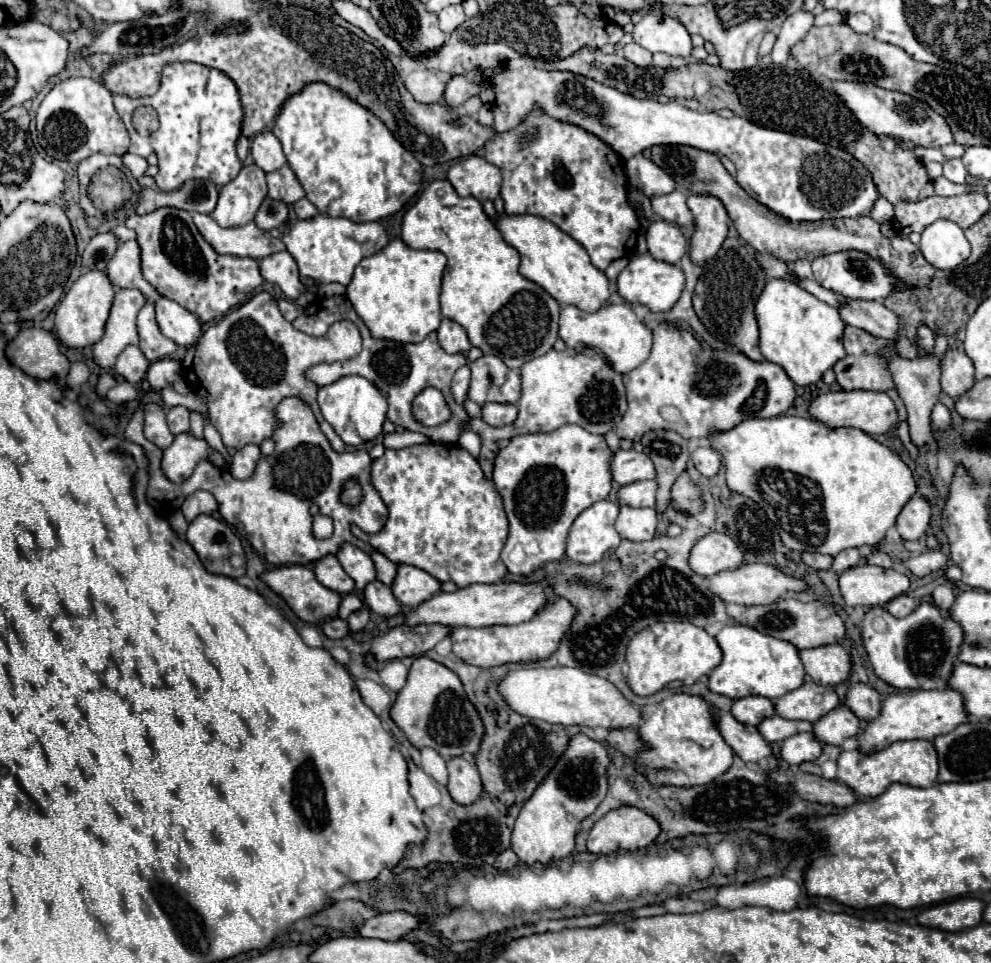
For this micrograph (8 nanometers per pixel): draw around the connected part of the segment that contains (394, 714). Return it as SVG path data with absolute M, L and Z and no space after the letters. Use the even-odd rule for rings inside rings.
M427 656L413 660L407 682L391 706L391 718L415 748L433 748L445 756L445 760L465 754L475 756L485 734L483 720L469 702L459 676Z

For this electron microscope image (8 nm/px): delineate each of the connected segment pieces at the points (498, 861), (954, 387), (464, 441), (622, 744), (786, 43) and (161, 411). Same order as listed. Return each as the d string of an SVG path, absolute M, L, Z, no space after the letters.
M505 850L505 852L501 852L501 854L495 858L493 866L495 866L497 870L505 872L505 870L511 870L517 862L519 862L519 858L515 856L515 852L513 852L513 850Z
M947 348L941 360L941 390L947 392L951 398L961 396L973 386L973 362L969 356L957 348Z
M465 430L461 436L459 436L459 442L457 442L461 448L465 448L471 456L475 456L475 458L479 458L479 448L481 448L481 440L479 440L479 436L475 434L475 432L471 432L471 430Z
M619 728L619 730L609 730L607 734L607 744L619 752L623 752L625 756L633 758L637 756L637 748L641 748L641 744L637 744L637 732L629 730L629 728Z
M801 8L801 10L797 10L795 14L791 14L783 22L783 26L779 30L779 36L777 36L777 42L773 46L773 52L771 52L771 58L773 58L775 64L785 64L787 62L789 48L795 42L799 42L799 40L805 38L805 34L809 32L809 28L813 26L813 18L815 16L811 12L807 12L807 10Z
M149 402L149 404L143 406L143 412L145 412L145 424L143 424L145 438L149 442L153 442L155 446L159 446L159 448L167 448L173 442L173 438L175 438L169 432L167 422L165 422L167 408L157 404L157 402Z

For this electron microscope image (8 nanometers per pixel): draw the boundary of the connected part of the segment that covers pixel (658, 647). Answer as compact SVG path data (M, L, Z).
M655 622L639 630L627 644L625 652L629 674L627 684L637 696L649 696L669 686L671 682L681 682L685 686L695 684L701 676L709 674L721 662L721 648L715 638L711 638L703 628L689 622Z

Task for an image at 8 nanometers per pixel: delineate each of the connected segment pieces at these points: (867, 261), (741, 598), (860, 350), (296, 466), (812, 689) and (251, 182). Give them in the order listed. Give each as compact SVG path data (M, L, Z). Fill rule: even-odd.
M845 250L845 252L835 252L829 256L819 256L813 260L813 274L815 280L827 288L833 290L845 298L853 300L877 300L883 302L889 294L897 290L897 278L885 268L885 264L877 258L871 258L865 252L859 250Z
M743 564L735 570L723 570L709 578L709 590L719 596L725 604L773 604L773 600L785 596L787 592L803 592L805 584L801 580L793 580L791 576L785 576L781 570L767 566L767 564Z
M845 326L843 332L843 346L845 346L845 358L839 360L833 370L837 376L837 382L843 390L873 390L873 392L885 392L889 388L893 388L893 380L889 380L889 372L885 372L885 360L881 360L881 356L877 356L877 348L881 348L881 344L889 344L889 340L877 340L875 336L871 336L865 330L853 328L853 326Z
M289 396L289 398L283 398L277 406L275 406L275 418L277 418L277 428L273 432L273 442L275 442L275 450L273 450L273 456L261 456L261 460L257 462L255 466L255 472L251 478L247 480L237 480L233 478L227 470L223 468L217 468L213 466L207 458L203 458L195 472L191 474L191 478L187 478L179 492L183 496L189 496L197 490L207 490L215 496L217 504L219 504L219 514L223 516L223 520L231 526L235 526L235 530L245 538L249 540L249 544L255 548L255 552L259 556L265 556L267 562L275 564L275 566L281 566L281 564L311 564L311 562L317 562L321 560L323 556L327 554L335 554L337 548L343 544L343 542L351 542L355 544L357 548L361 548L363 552L371 554L373 548L369 548L369 544L361 542L359 538L355 538L351 534L351 524L357 524L363 532L367 534L375 534L379 532L385 522L387 522L387 508L381 500L381 496L377 496L375 488L371 486L371 458L367 454L367 450L357 450L357 452L335 452L331 448L331 444L327 442L325 434L321 432L315 416L313 416L313 410L311 406L301 398L301 396ZM347 480L359 480L361 482L361 504L343 504L341 502L341 490L345 486ZM311 504L317 504L319 506L319 514L325 514L333 520L333 536L327 538L327 540L317 540L311 532L311 526L313 526L313 516L309 512L309 506Z
M805 680L803 686L777 698L773 704L775 714L781 718L817 722L821 716L839 706L839 698L831 686L821 686L813 684L813 680Z
M255 164L243 166L239 176L223 186L217 208L213 210L213 218L223 228L245 226L255 218L257 208L267 196L265 172Z

